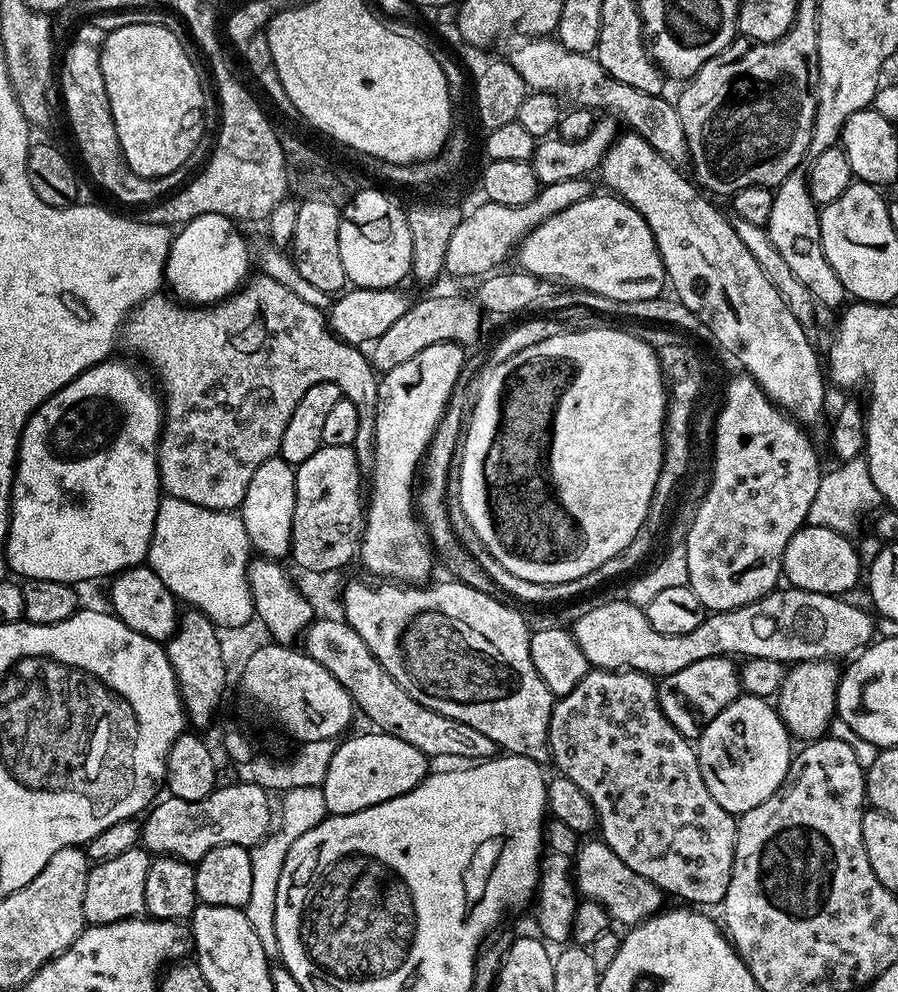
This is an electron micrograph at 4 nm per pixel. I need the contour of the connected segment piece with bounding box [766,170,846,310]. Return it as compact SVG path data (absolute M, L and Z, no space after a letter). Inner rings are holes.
M800 170L791 172L782 183L776 185L772 197L774 206L770 209L770 218L766 225L770 242L778 246L778 254L782 254L782 259L810 289L810 294L817 296L828 309L839 309L845 303L846 293L838 274L834 274L834 266L826 262L826 254L822 250L820 208L812 200L807 175Z

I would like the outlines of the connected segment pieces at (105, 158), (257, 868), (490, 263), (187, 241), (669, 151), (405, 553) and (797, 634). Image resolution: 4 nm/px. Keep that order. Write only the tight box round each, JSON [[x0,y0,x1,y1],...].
[[61,92,209,206],[244,787,328,960],[445,178,594,278],[164,214,249,306],[510,38,689,166],[358,342,466,586],[570,586,878,678]]

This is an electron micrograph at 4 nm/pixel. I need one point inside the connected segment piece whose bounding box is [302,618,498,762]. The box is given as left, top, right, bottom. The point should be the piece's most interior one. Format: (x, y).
(334, 644)

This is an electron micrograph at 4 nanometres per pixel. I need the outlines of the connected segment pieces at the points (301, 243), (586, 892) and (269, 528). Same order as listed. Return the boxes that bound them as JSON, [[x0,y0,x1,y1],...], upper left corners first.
[[290,199,350,293],[574,838,662,926],[240,456,296,560]]

